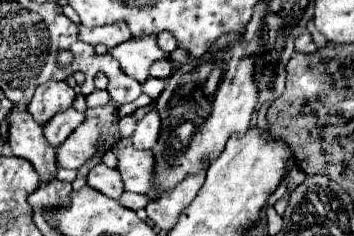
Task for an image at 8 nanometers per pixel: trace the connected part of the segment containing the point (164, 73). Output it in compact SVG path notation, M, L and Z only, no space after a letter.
M168 58L154 62L150 68L150 76L154 76L154 78L168 78L170 74L172 74L172 60L168 60Z

